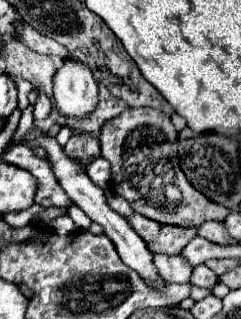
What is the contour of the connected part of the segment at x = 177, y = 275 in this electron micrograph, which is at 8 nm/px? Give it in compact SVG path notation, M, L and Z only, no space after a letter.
M151 254L155 268L159 270L159 276L165 282L181 282L187 284L191 278L193 266L181 256L181 254Z

